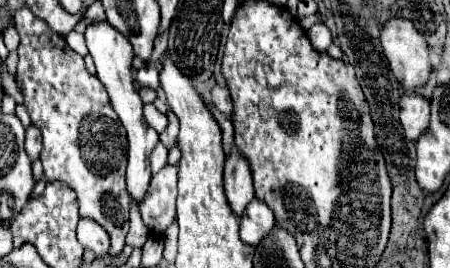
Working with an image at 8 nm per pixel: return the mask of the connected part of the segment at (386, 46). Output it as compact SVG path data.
M387 21L381 29L381 43L391 71L405 89L413 91L427 85L433 71L429 47L425 37L411 25L411 21Z

